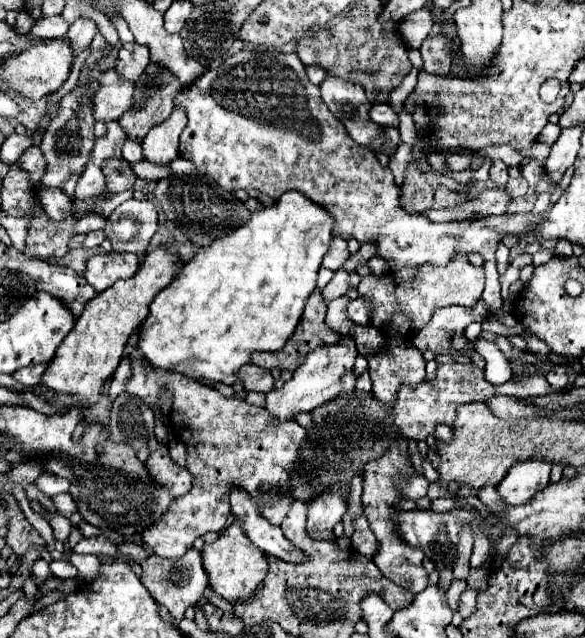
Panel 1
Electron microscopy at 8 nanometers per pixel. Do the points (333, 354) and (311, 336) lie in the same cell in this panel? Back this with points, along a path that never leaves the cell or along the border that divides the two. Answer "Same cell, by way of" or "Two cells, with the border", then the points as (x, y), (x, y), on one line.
Two cells, with the border (293, 372), (304, 364), (306, 357), (314, 349), (322, 345), (335, 345), (336, 343), (343, 342), (345, 337)

